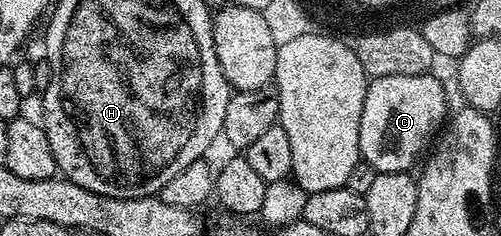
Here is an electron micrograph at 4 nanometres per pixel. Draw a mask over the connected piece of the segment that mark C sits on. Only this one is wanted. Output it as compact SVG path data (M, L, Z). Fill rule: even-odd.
M431 72L398 74L368 81L365 108L361 108L359 157L368 162L376 174L402 174L410 171L415 157L428 149L429 143L444 125L449 114L447 92L444 83L439 83L433 75Z

